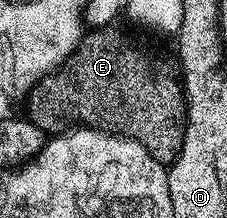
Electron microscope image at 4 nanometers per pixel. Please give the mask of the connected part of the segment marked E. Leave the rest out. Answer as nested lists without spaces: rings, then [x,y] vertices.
[[[117,26],[89,30],[81,37],[80,44],[54,72],[48,72],[34,84],[27,94],[29,112],[27,119],[46,134],[61,134],[66,131],[65,120],[74,120],[77,126],[96,128],[114,136],[139,142],[160,164],[170,165],[177,159],[185,137],[185,94],[178,73],[161,56],[140,48]]]

